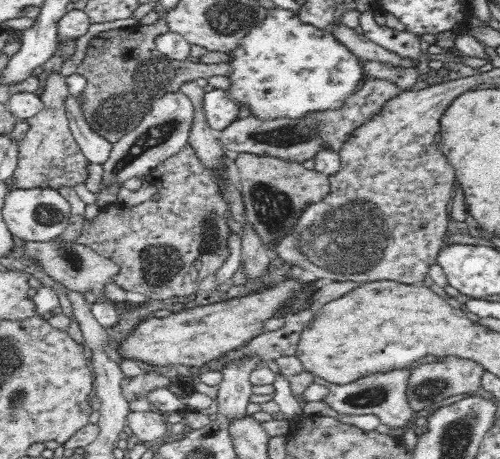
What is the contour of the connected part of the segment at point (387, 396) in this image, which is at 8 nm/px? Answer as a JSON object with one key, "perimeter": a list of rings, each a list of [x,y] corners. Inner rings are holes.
{"perimeter":[[[427,355],[427,357],[421,357],[419,361],[413,361],[409,367],[375,373],[345,385],[329,385],[328,394],[324,401],[329,404],[329,407],[333,407],[339,415],[369,415],[369,413],[373,413],[379,417],[383,425],[388,425],[392,429],[402,428],[409,419],[414,417],[414,411],[411,409],[407,395],[412,369],[439,359],[440,357],[435,355]]]}

